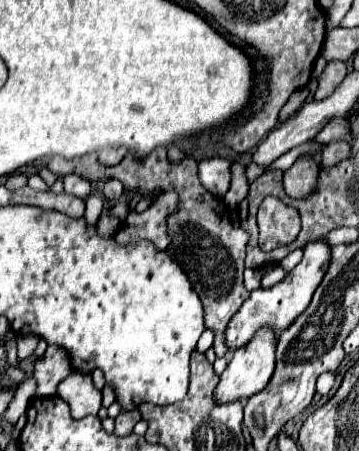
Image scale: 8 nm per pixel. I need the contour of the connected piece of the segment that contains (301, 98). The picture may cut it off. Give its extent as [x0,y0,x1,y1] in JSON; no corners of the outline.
[279,86,309,123]

